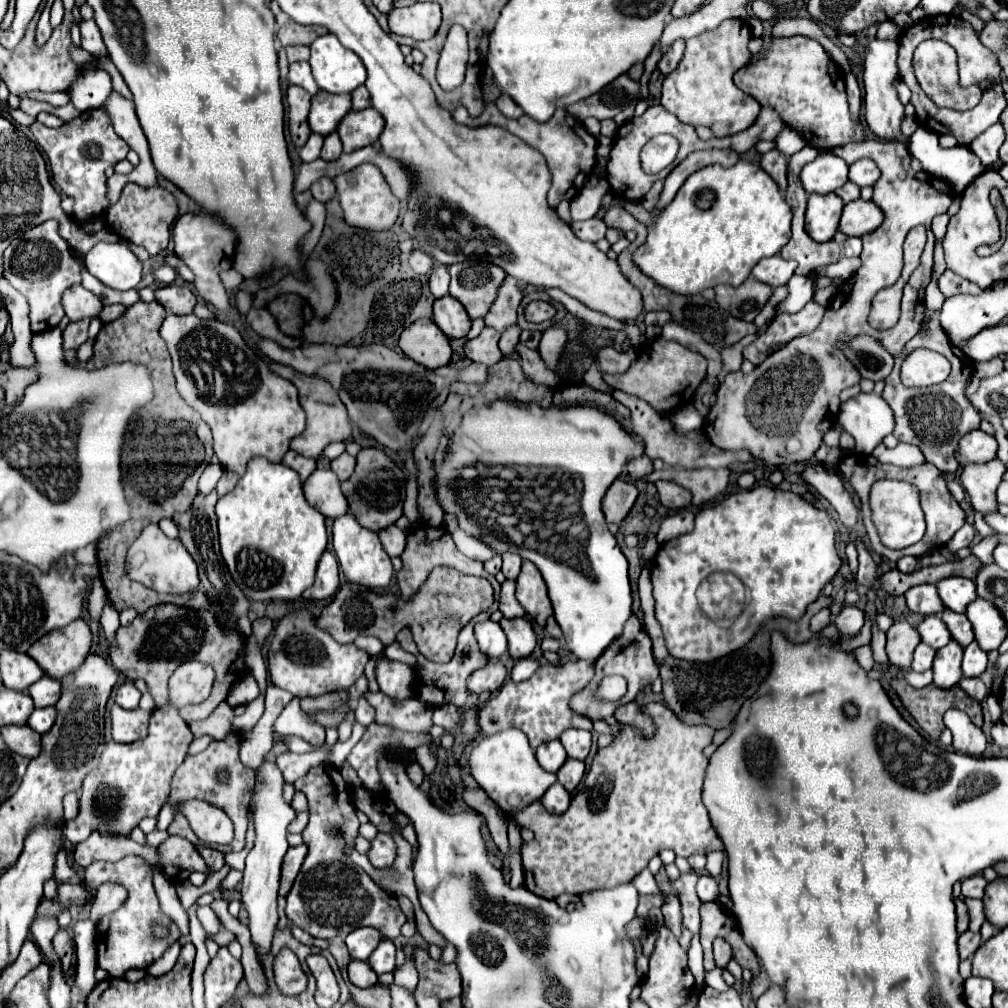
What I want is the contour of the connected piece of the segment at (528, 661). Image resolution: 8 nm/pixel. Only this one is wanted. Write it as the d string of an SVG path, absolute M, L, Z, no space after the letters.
M520 658L520 660L516 660L516 664L514 664L512 672L510 672L510 678L516 680L516 682L528 680L528 678L532 678L532 672L538 670L538 666L540 664L536 660L532 660L532 658Z

